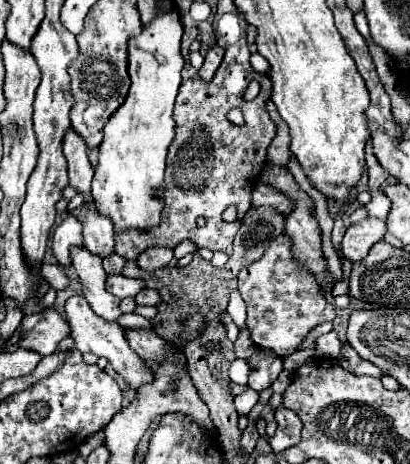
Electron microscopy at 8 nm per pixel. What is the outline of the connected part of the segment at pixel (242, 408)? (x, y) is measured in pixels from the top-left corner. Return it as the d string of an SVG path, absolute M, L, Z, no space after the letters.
M249 389L235 397L235 409L239 415L247 415L258 401L259 393Z

